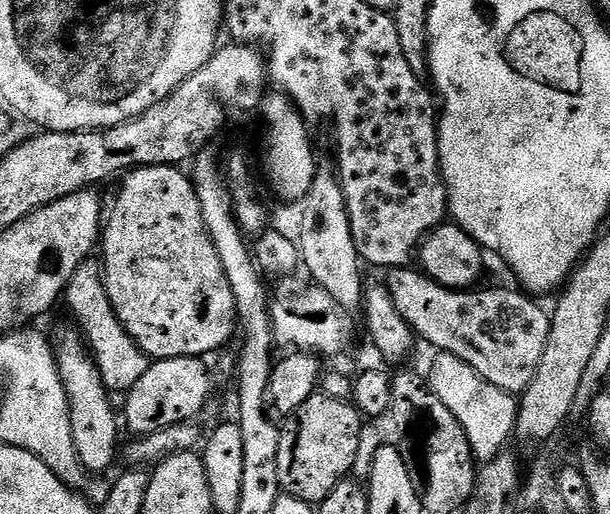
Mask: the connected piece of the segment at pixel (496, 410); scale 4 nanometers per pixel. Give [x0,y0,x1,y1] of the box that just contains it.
[430,352,518,462]

